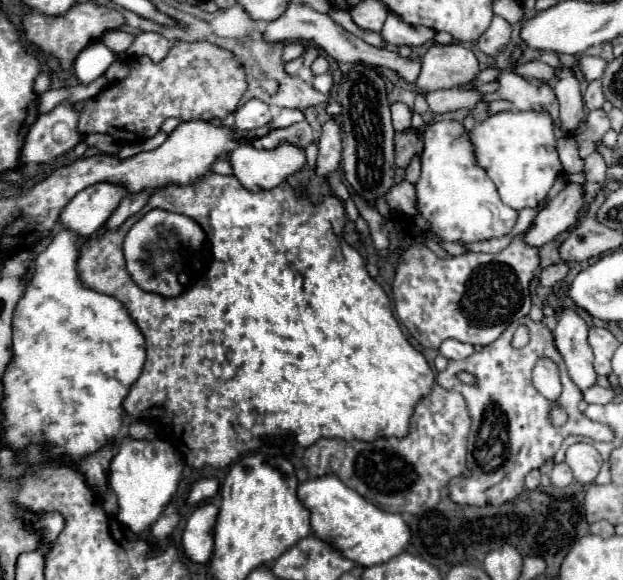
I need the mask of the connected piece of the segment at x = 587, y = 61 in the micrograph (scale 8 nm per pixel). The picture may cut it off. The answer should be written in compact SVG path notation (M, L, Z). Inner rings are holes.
M582 56L580 60L580 68L582 68L582 74L584 78L590 82L590 80L598 80L602 78L604 70L606 70L606 60L604 58L592 58L592 56Z

